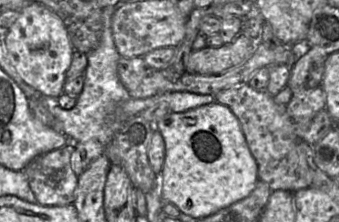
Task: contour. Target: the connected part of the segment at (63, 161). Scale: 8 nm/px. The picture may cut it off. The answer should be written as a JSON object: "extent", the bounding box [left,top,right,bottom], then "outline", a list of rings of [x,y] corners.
{"extent":[23,143,78,206],"outline":[[[72,143],[44,153],[23,170],[36,202],[42,206],[72,205],[78,176],[71,167]]]}

